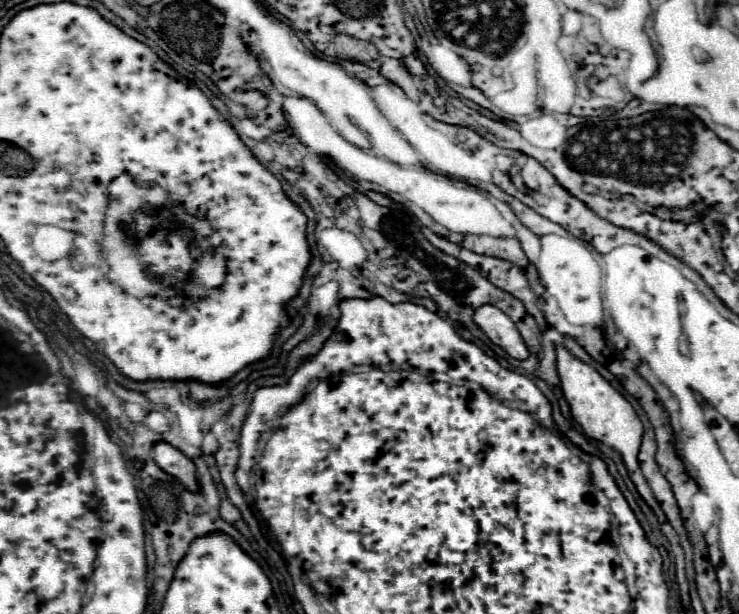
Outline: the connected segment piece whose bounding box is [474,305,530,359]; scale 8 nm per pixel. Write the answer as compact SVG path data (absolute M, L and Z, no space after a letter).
M482 305L474 313L476 325L490 337L492 343L500 345L514 359L528 359L528 347L520 337L516 325L494 305Z

